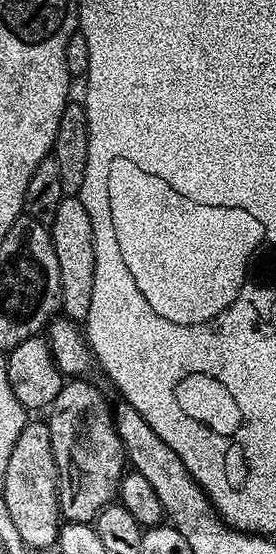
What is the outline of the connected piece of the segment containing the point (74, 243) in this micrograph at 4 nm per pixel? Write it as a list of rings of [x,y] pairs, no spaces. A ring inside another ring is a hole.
[[[64,196],[63,202],[57,207],[57,215],[53,219],[52,225],[49,226],[51,238],[53,239],[53,251],[57,251],[57,267],[61,267],[61,313],[66,320],[76,323],[86,322],[89,315],[89,302],[93,299],[93,267],[95,266],[95,244],[93,243],[93,223],[89,223],[89,211],[85,211],[85,203],[79,200],[78,196]]]

